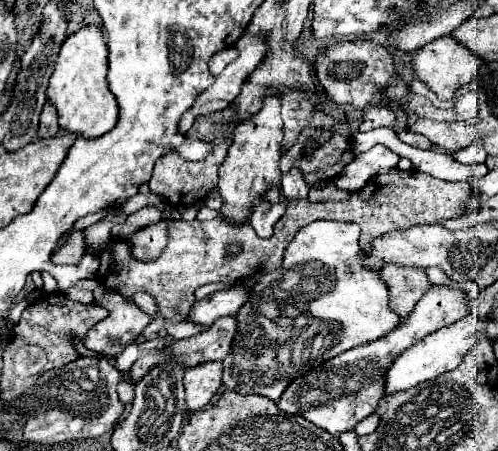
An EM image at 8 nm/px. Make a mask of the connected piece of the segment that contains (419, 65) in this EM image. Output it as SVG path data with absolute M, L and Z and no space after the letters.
M452 35L440 37L428 45L424 45L420 49L420 53L414 57L414 77L422 79L442 101L448 101L454 97L454 93L470 83L470 79L474 79L476 69L482 65L480 59L474 57L474 53L470 53L470 49L466 49L464 45L458 45L458 41Z

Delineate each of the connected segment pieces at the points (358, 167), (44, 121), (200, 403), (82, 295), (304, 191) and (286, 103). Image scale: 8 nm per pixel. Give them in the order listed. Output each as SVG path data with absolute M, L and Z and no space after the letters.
M372 147L366 153L354 155L354 159L342 167L342 173L334 177L336 185L346 191L356 191L366 185L372 175L386 173L386 169L396 167L400 157L392 153L388 147Z
M48 101L44 105L44 111L40 115L40 129L38 129L38 137L52 137L60 133L60 125L58 125L58 111L54 111L52 101Z
M218 361L196 365L194 369L186 369L184 387L186 387L186 409L198 411L212 401L216 391L220 389L223 366Z
M70 287L70 289L66 291L66 295L68 295L72 301L78 301L78 303L94 303L94 295L92 295L92 291L86 291L86 289Z
M294 167L288 173L282 173L282 191L288 199L306 199L310 185L306 185L306 179L302 177L302 169Z
M306 93L282 95L282 119L284 119L282 149L290 149L296 143L300 131L306 127L326 127L332 131L332 125L336 123L330 115L318 109L316 97Z

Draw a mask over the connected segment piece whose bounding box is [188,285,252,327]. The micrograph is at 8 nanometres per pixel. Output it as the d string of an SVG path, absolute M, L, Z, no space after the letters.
M242 285L216 291L204 297L202 301L194 303L194 307L188 313L188 319L198 325L210 327L218 317L236 315L238 309L246 303L246 297L250 297L250 291L252 291L250 287L242 287Z

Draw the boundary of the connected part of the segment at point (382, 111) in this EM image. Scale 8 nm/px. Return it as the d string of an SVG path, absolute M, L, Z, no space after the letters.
M388 105L370 107L364 111L364 121L360 123L360 131L370 131L376 127L392 127L394 125L394 111Z

